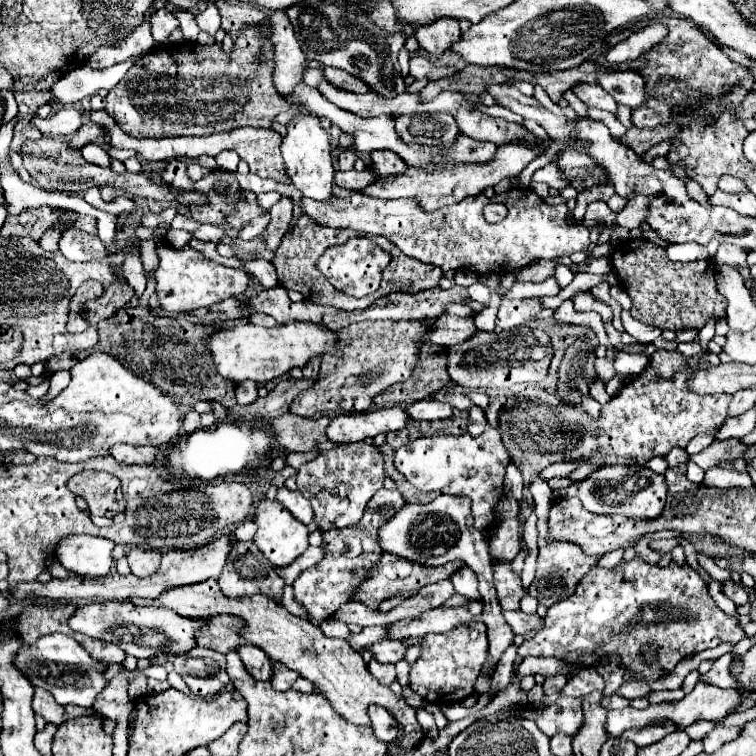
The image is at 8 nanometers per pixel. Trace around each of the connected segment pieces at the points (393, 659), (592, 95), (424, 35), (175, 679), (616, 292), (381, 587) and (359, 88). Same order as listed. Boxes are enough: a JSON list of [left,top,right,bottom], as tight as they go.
[[368,639,406,663],[572,83,616,111],[414,17,460,55],[167,671,197,698],[610,286,632,309],[354,553,464,607],[324,67,370,93]]

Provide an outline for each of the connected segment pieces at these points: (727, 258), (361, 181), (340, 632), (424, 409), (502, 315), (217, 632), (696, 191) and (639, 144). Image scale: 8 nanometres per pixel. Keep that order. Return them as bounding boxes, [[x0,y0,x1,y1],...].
[[714,243,748,267],[336,169,376,191],[320,619,350,639],[408,399,452,421],[496,299,542,331],[196,615,242,653],[686,181,708,207],[618,125,678,157]]

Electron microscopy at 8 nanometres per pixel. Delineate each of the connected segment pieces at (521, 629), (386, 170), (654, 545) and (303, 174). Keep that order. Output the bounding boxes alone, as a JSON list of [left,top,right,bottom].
[[502,611,542,635],[370,151,406,175],[648,537,680,555],[282,107,334,201]]

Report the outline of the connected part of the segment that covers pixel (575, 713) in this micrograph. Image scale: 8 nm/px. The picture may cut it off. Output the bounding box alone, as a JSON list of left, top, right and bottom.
[522,697,584,737]

